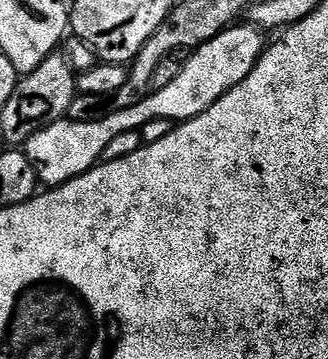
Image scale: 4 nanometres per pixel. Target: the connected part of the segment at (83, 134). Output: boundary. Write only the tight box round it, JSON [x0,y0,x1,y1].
[23,23,267,187]

